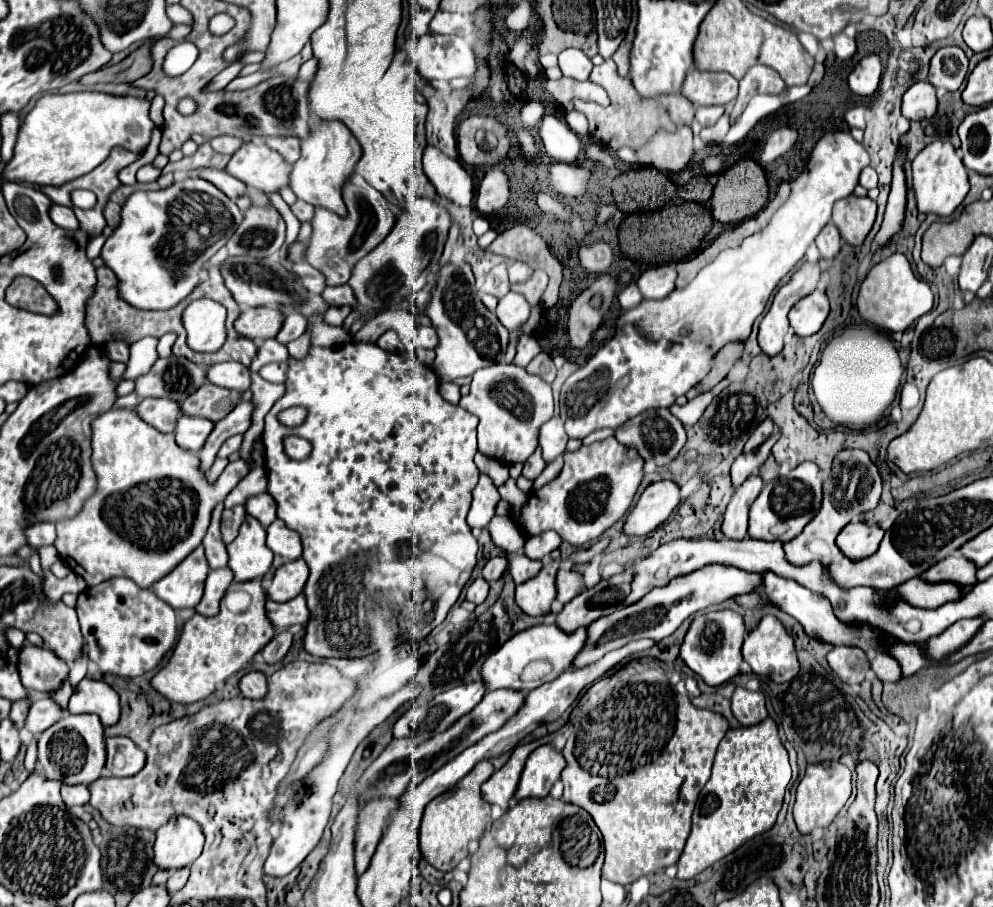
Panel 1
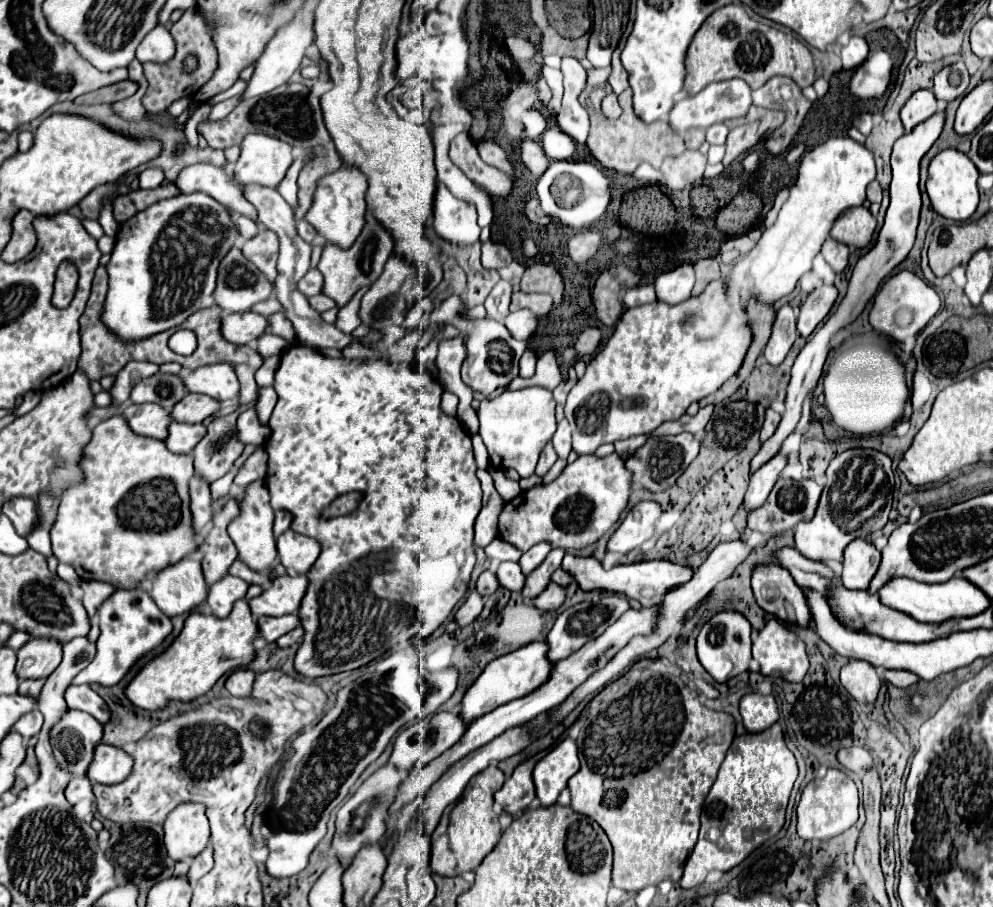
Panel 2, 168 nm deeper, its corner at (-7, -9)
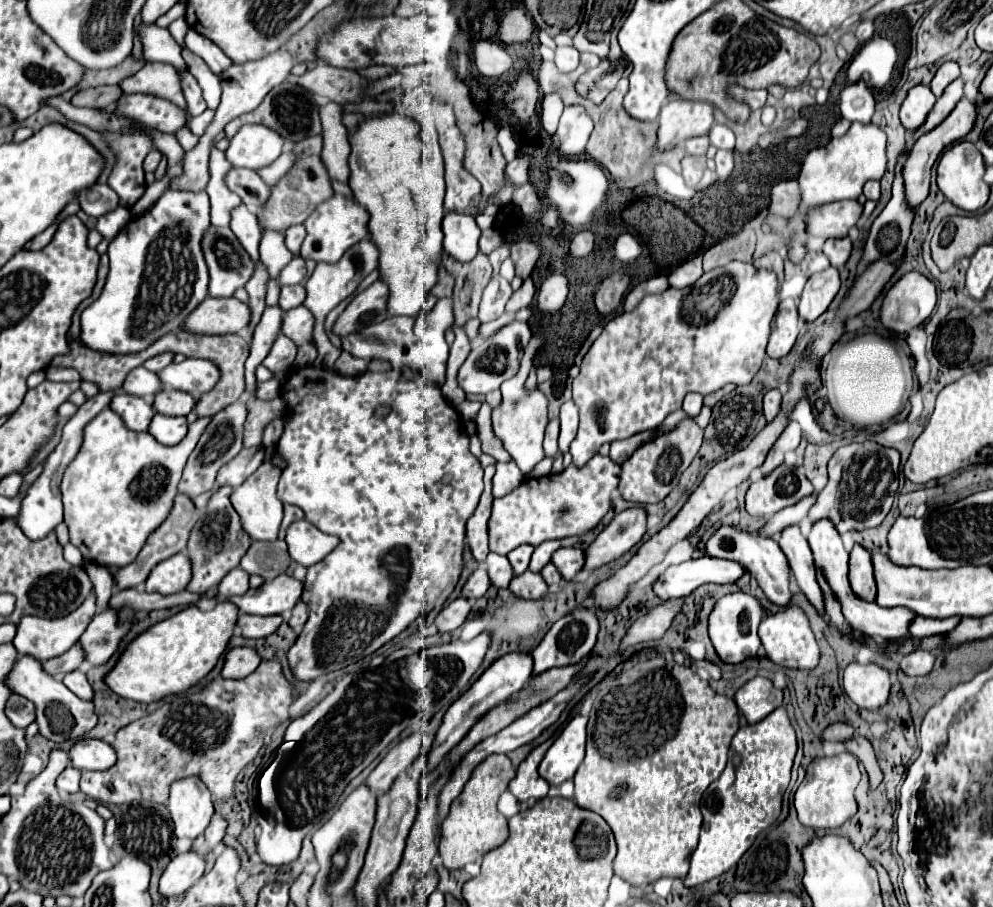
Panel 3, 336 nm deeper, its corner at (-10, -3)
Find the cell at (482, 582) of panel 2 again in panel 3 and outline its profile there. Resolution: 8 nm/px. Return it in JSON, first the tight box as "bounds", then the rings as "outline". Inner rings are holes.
{"bounds":[463,566,491,600],"outline":[[[479,566],[471,574],[467,584],[463,586],[463,596],[469,598],[469,600],[477,600],[477,598],[481,598],[489,590],[489,586],[491,586],[491,580],[487,578],[487,570],[483,566]]]}

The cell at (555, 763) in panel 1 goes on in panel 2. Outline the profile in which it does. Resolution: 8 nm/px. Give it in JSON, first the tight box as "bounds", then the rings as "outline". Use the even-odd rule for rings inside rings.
{"bounds":[534,738,578,806],"outline":[[[564,738],[558,746],[554,746],[534,768],[534,784],[536,796],[542,806],[550,806],[556,802],[558,794],[566,788],[568,780],[578,772],[578,746],[572,738]]]}

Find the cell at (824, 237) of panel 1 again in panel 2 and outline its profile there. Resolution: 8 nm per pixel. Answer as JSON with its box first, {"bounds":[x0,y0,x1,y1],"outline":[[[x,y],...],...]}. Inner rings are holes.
{"bounds":[822,238,848,274],"outline":[[[828,238],[824,242],[824,246],[822,246],[822,256],[832,266],[832,270],[836,274],[840,274],[846,268],[846,264],[848,264],[848,246],[840,244],[840,242],[832,240],[832,238]]]}

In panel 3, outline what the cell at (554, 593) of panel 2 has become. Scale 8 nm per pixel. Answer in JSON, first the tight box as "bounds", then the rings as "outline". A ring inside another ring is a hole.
{"bounds":[509,572,547,598],"outline":[[[525,572],[521,576],[515,576],[509,584],[509,590],[519,596],[519,598],[543,598],[547,594],[547,582],[543,582],[543,578],[539,578],[539,574],[533,572]]]}

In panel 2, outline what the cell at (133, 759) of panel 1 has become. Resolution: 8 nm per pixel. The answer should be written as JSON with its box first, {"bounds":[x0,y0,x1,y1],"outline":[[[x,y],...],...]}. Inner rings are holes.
{"bounds":[86,744,132,784],"outline":[[[98,744],[94,748],[94,758],[88,766],[86,778],[98,784],[118,784],[128,776],[132,768],[132,758],[116,746]]]}

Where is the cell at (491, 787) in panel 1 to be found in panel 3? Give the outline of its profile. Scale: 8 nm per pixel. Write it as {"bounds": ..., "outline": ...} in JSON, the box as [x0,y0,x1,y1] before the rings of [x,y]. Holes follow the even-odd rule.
{"bounds":[509,746,549,802],"outline":[[[539,746],[535,748],[519,766],[517,770],[517,776],[509,782],[509,792],[519,800],[519,802],[525,802],[529,798],[535,798],[535,800],[541,800],[547,796],[549,792],[549,784],[543,782],[543,778],[537,774],[537,766],[545,754],[549,746]]]}

